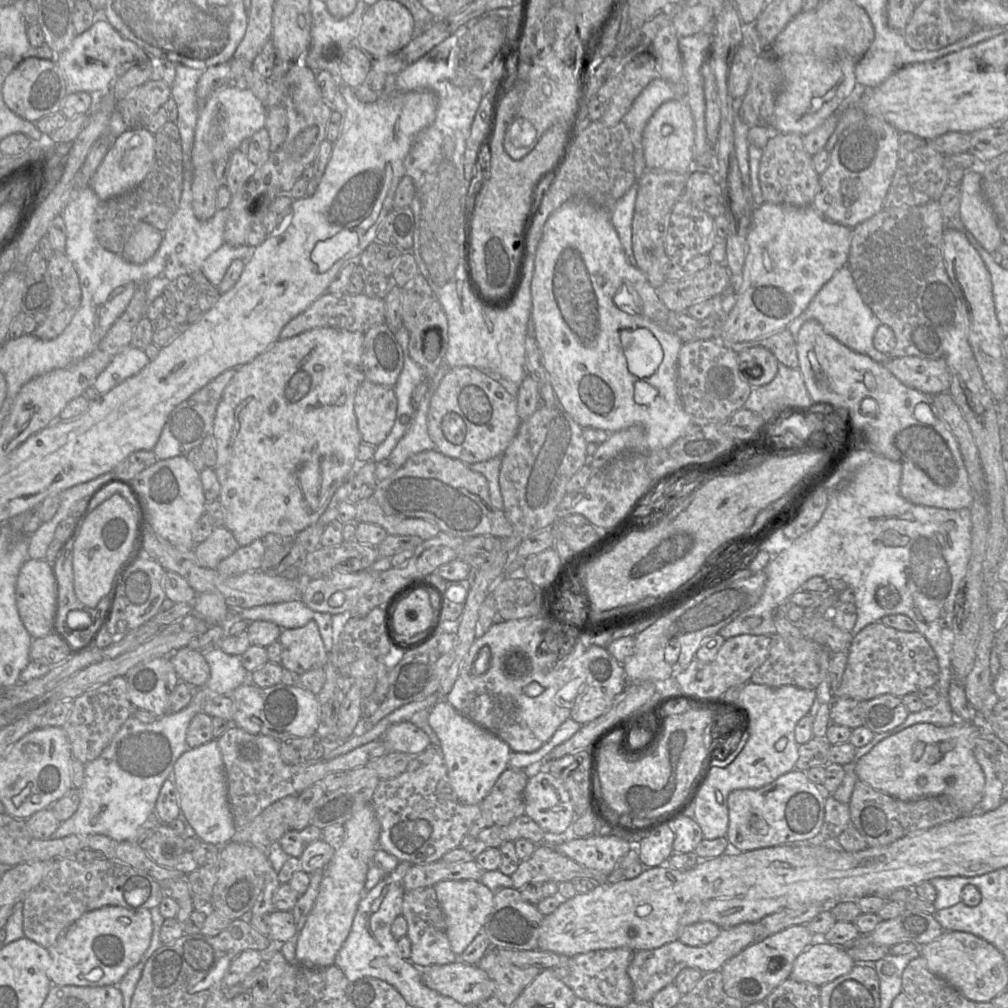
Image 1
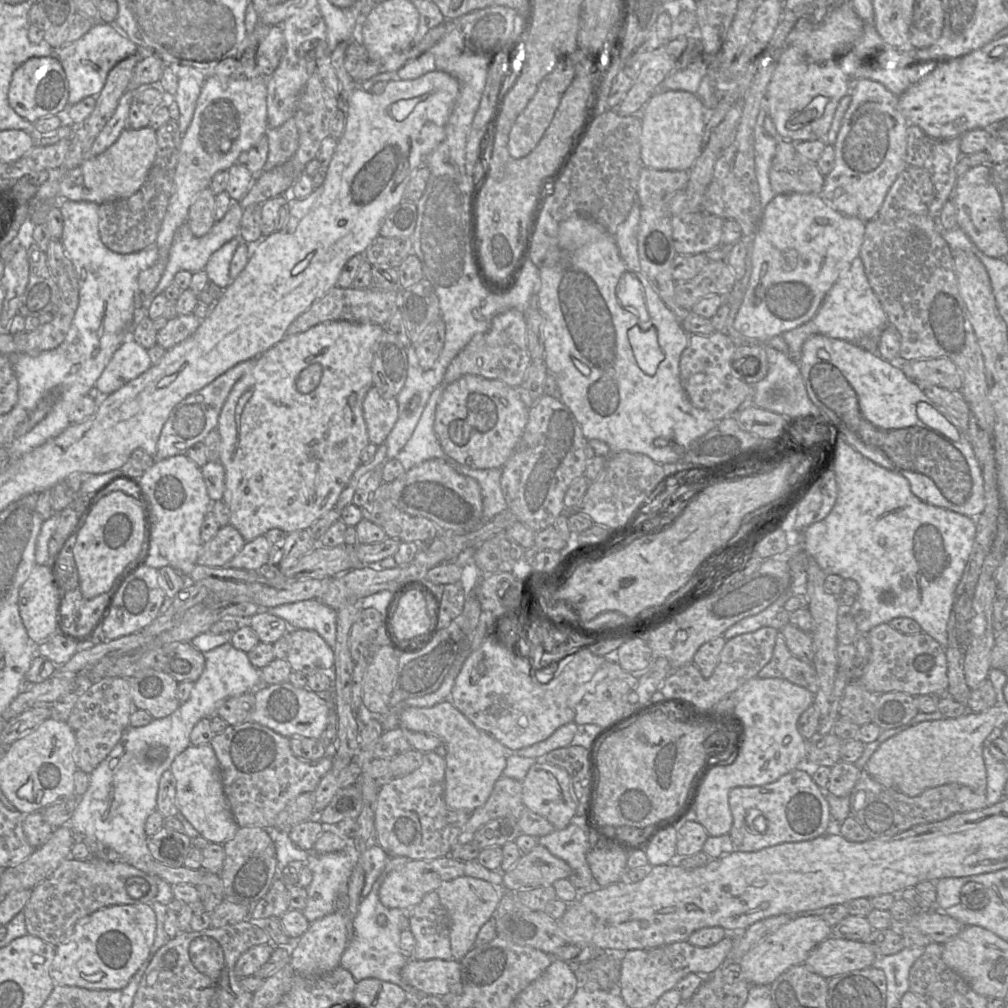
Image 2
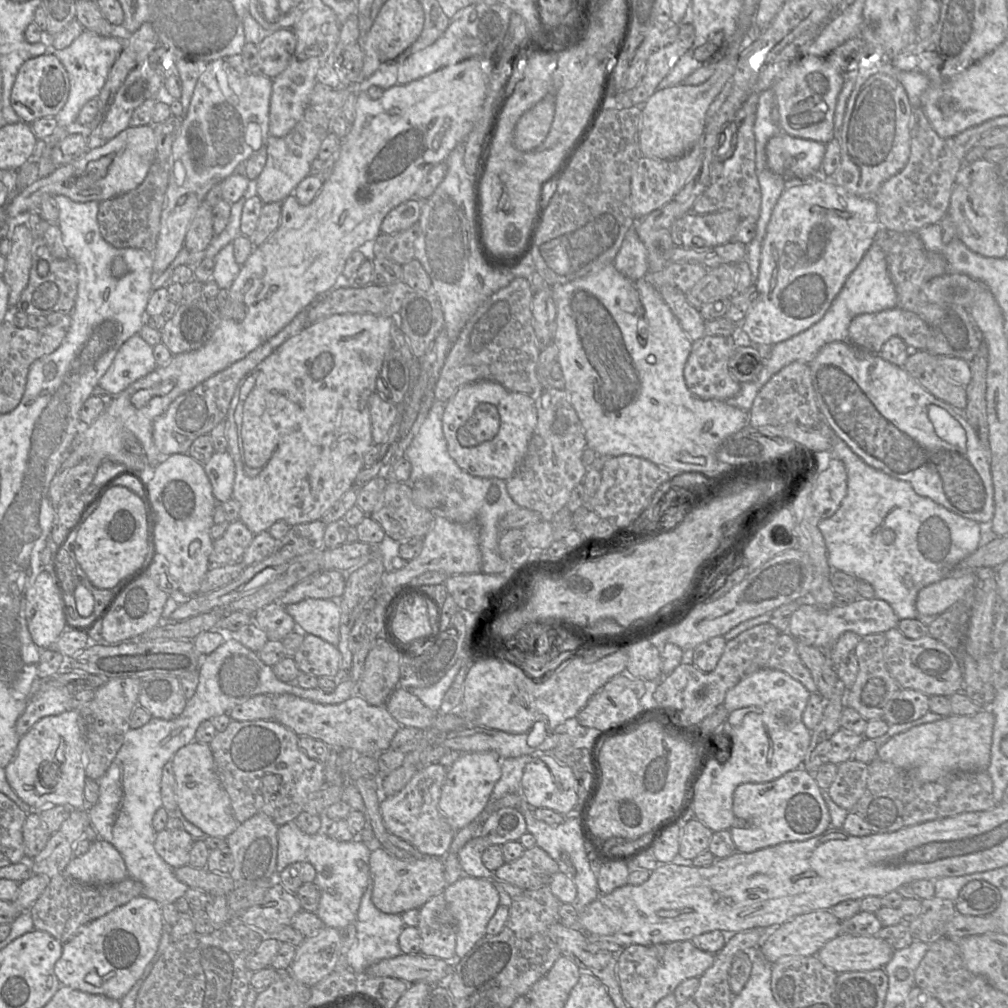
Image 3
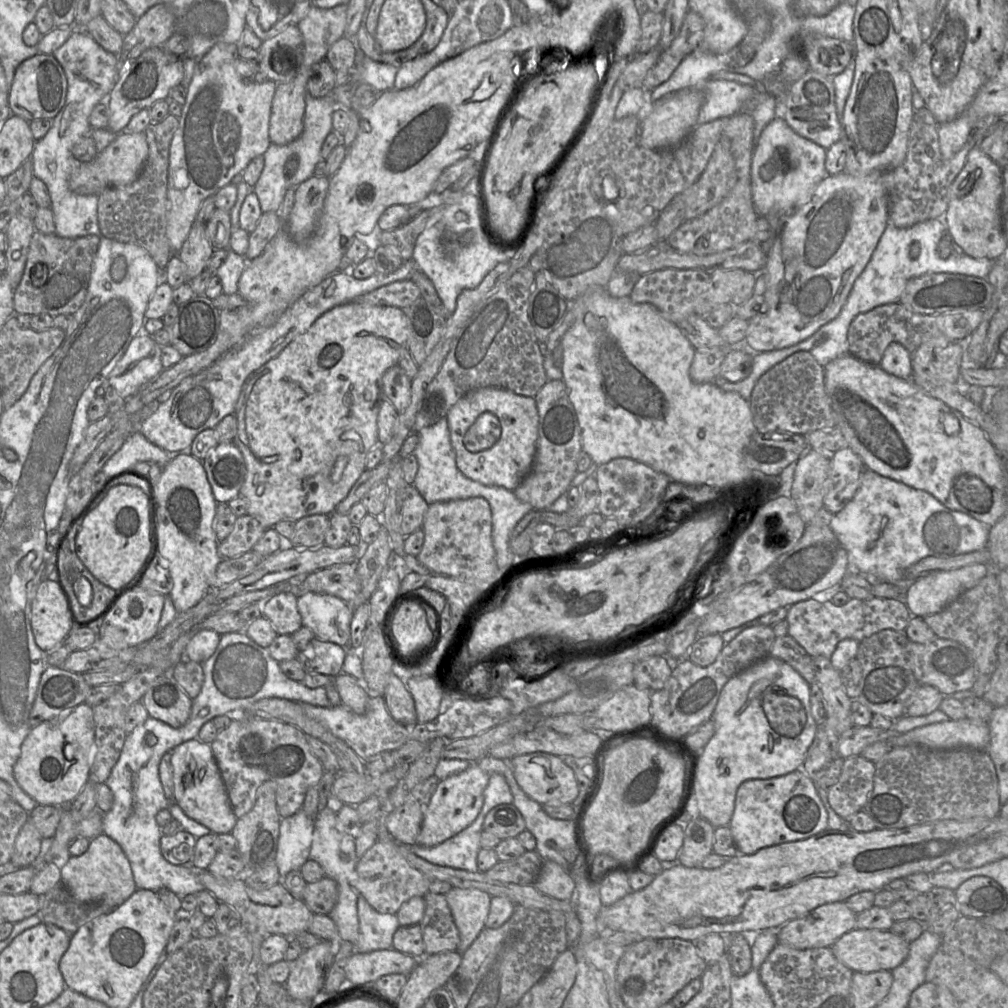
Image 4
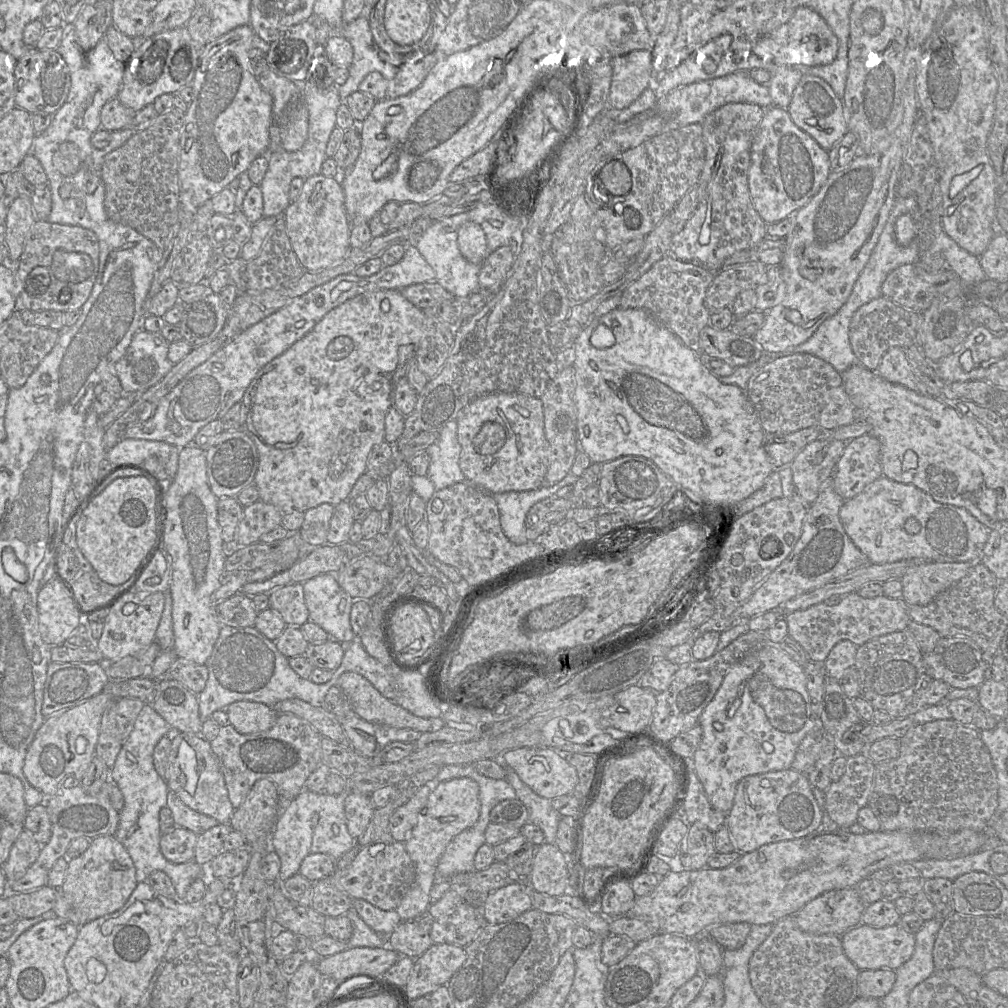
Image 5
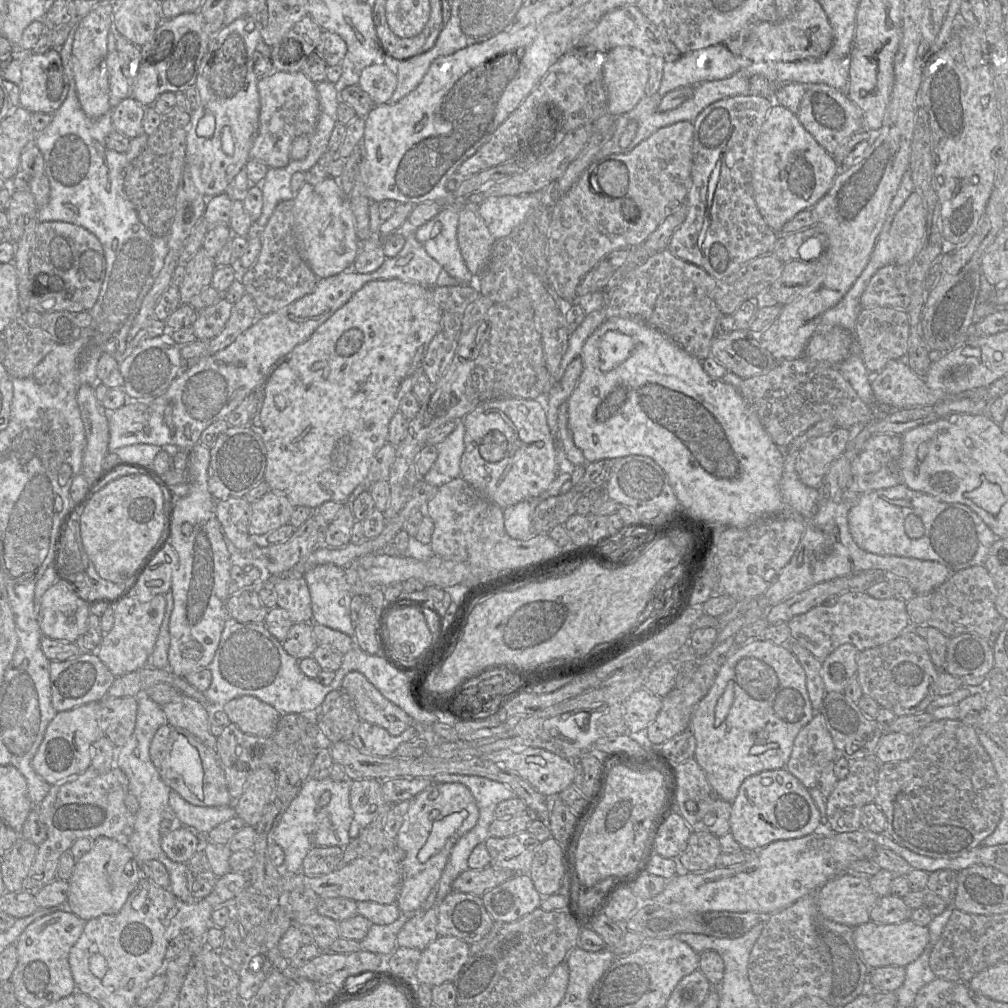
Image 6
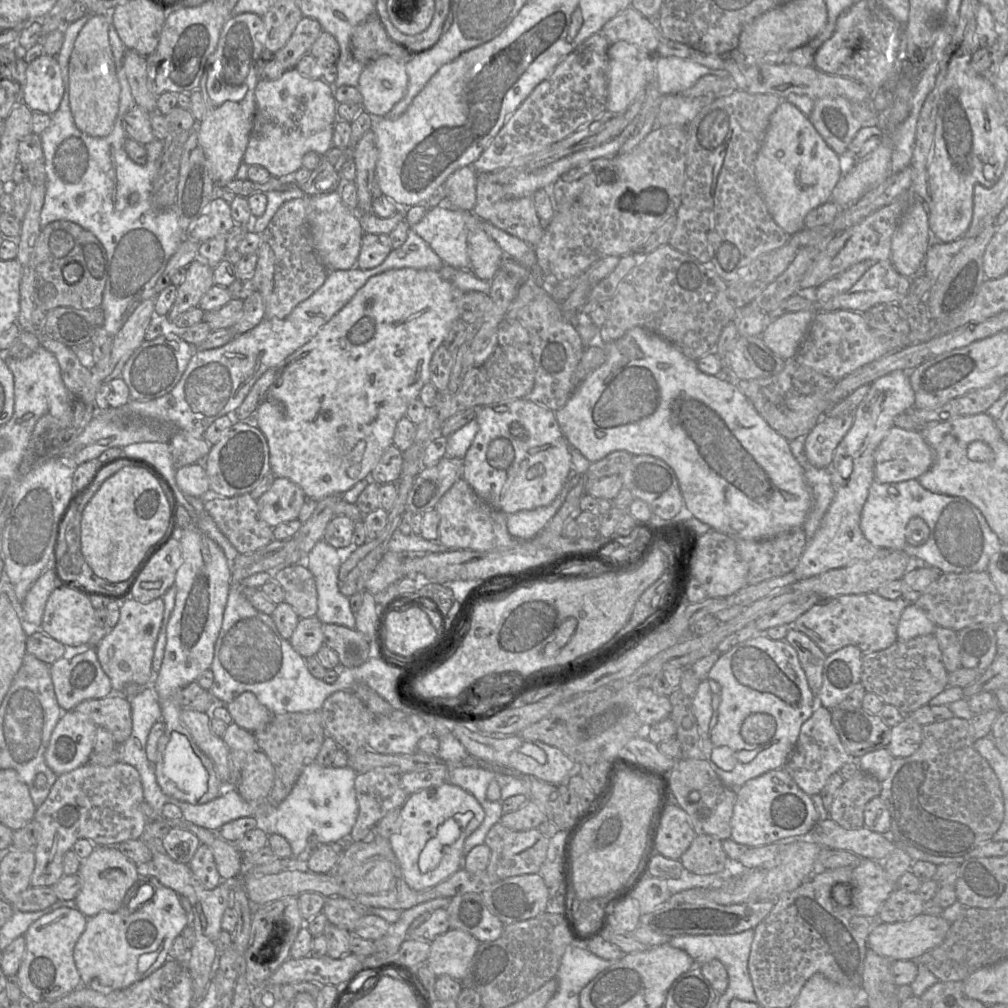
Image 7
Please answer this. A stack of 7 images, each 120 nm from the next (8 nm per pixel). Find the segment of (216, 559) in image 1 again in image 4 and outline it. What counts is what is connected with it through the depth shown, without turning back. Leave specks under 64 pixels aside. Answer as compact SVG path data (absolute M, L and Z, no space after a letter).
M249 514L237 517L230 534L218 544L222 559L230 559L252 550L266 528Z

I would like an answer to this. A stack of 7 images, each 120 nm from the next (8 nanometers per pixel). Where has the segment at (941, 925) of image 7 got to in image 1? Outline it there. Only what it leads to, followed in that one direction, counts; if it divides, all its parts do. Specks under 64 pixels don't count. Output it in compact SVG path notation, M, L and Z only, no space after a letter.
M814 935L814 942L794 961L790 978L821 987L849 973L854 965L841 946L828 943L824 935Z

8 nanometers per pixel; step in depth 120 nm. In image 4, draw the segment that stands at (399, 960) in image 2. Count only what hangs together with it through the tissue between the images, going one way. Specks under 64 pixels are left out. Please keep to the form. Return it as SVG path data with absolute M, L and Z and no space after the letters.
M358 897L359 938L355 952L369 953L393 947L393 937L400 927L397 915L381 914L366 899Z

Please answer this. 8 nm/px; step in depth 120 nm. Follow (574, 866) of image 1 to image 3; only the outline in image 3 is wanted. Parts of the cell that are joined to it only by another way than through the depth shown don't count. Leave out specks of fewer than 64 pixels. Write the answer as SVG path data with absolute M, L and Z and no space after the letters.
M535 845L525 849L523 855L517 860L504 863L494 874L501 881L522 890L536 890L549 886L553 875L559 871L556 861Z

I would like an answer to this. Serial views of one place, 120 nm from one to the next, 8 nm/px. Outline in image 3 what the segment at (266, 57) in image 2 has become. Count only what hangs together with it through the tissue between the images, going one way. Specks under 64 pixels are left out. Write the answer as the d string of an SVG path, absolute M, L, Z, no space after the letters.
M291 28L264 33L258 44L263 75L273 79L284 71L295 47L296 36Z

